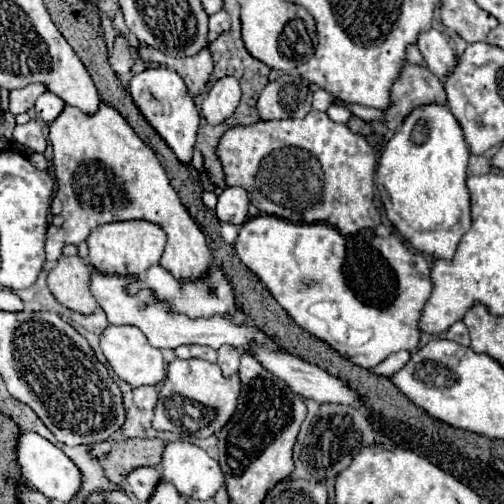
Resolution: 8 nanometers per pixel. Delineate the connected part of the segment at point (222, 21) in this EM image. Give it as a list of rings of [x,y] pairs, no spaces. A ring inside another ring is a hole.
[[[220,10],[216,14],[210,16],[210,32],[216,32],[216,34],[222,34],[230,28],[230,16],[226,10]]]

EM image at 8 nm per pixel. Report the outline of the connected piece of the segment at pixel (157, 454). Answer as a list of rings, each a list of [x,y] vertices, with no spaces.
[[[106,440],[100,444],[92,444],[92,452],[104,460],[104,470],[108,478],[120,484],[134,468],[152,466],[158,468],[162,464],[162,452],[166,448],[166,440]]]

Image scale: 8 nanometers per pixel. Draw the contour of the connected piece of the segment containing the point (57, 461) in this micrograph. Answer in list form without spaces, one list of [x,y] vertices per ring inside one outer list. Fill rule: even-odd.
[[[22,432],[18,440],[18,464],[20,464],[26,484],[42,492],[46,498],[70,502],[80,492],[80,486],[82,486],[80,468],[60,448],[56,448],[52,442],[48,442],[36,432]]]

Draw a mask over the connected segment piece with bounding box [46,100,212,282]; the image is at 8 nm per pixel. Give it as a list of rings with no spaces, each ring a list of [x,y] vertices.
[[[100,100],[98,110],[88,116],[80,108],[66,104],[60,116],[50,124],[50,142],[54,146],[56,196],[64,204],[64,224],[48,230],[48,262],[56,262],[66,244],[78,246],[84,242],[100,224],[150,220],[160,224],[168,234],[168,248],[162,254],[160,266],[178,282],[194,282],[210,272],[212,252],[206,244],[206,236],[182,206],[152,148],[140,140],[114,106]]]

